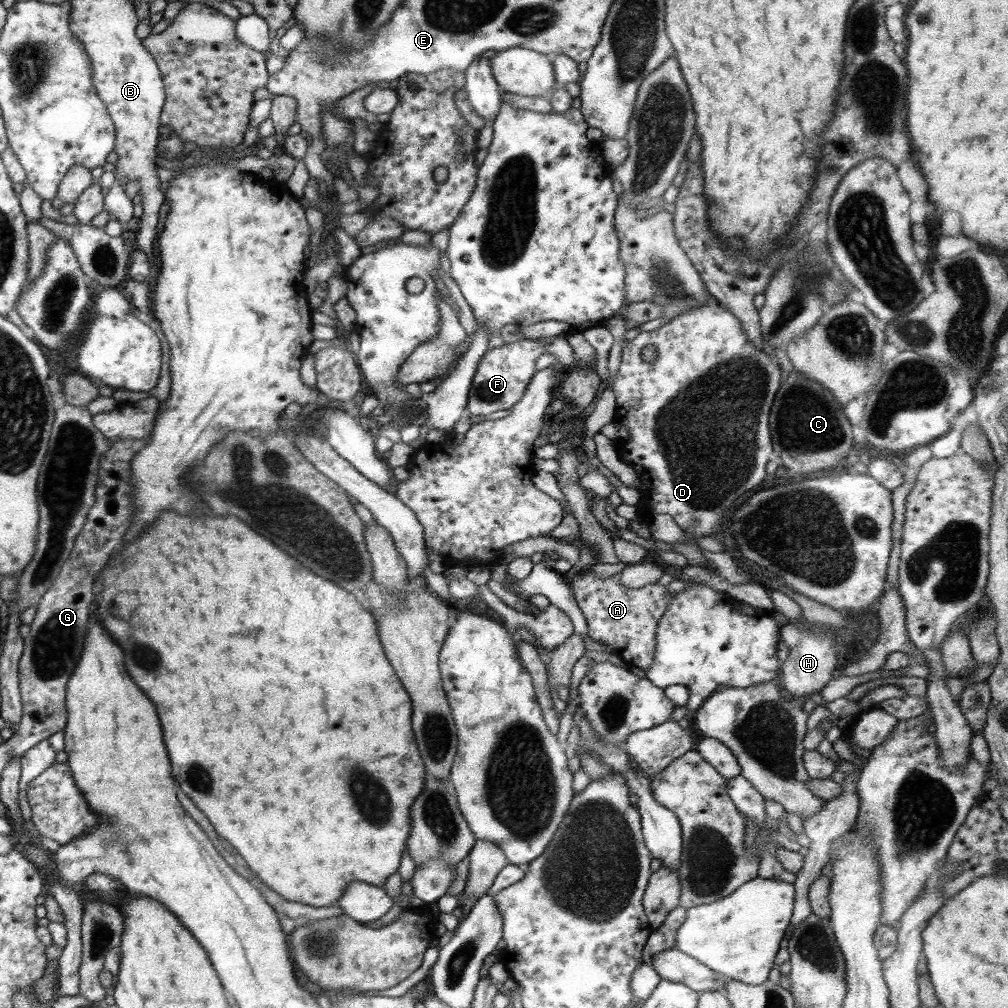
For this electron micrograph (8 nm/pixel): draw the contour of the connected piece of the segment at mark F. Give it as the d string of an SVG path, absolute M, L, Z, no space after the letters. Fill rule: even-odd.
M552 338L548 340L520 340L512 344L504 344L500 348L492 348L482 356L482 360L478 364L476 374L474 375L472 387L470 388L467 408L470 414L474 416L486 416L492 414L496 410L508 410L522 400L530 379L536 374L537 359L546 353L546 345L552 342Z

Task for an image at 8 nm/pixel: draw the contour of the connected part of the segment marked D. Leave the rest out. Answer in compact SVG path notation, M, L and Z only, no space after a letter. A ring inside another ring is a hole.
M708 302L698 308L693 308L688 312L677 314L672 321L652 330L652 332L641 332L628 343L624 344L622 350L622 362L618 372L613 378L612 391L616 400L616 416L614 422L626 426L629 435L620 443L614 443L617 449L617 456L629 468L633 469L639 478L639 483L635 489L640 492L642 499L639 500L640 517L646 520L644 514L670 514L676 524L689 536L696 538L700 536L714 536L720 530L722 518L736 508L735 502L744 499L742 494L748 490L754 490L766 476L764 468L768 464L768 458L772 458L772 440L770 440L770 430L768 430L768 412L770 412L776 392L780 389L780 367L766 356L763 350L756 349L750 345L740 321L724 306L718 302ZM646 346L654 346L658 353L658 358L653 362L644 362L641 358L641 351Z

